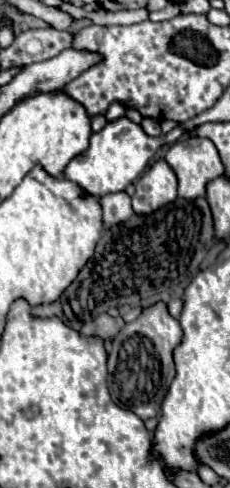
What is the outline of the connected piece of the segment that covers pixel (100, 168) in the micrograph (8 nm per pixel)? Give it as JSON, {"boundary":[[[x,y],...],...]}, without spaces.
{"boundary":[[[123,117],[115,123],[107,123],[103,131],[93,133],[89,149],[85,153],[81,153],[81,157],[75,157],[71,161],[65,167],[63,175],[67,181],[73,181],[83,191],[83,197],[87,197],[87,195],[105,197],[109,193],[125,191],[127,185],[131,185],[135,179],[139,179],[141,173],[149,167],[157,149],[162,145],[177,142],[184,132],[185,130],[181,128],[181,125],[178,125],[177,128],[167,134],[149,137],[149,135],[145,135],[145,131],[139,125],[135,125],[127,117]]]}

